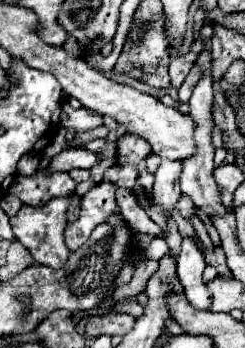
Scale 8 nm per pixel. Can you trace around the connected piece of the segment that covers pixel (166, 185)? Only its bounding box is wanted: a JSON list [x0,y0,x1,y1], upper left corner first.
[152,159,182,213]

